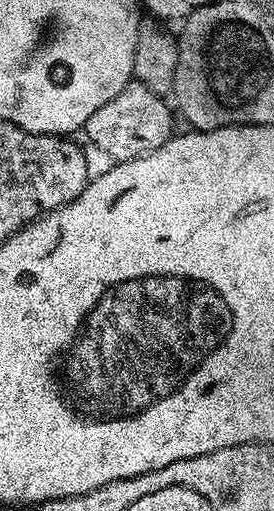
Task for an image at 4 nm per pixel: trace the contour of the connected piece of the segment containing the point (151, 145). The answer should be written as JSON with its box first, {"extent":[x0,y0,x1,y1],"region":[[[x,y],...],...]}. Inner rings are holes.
{"extent":[83,79,174,163],"region":[[[136,79],[130,81],[111,103],[105,103],[91,119],[87,119],[83,130],[83,137],[90,145],[99,147],[104,154],[109,155],[115,163],[139,159],[143,155],[151,155],[151,151],[159,151],[163,143],[174,136],[172,108],[165,106],[166,98],[157,94]]]}

